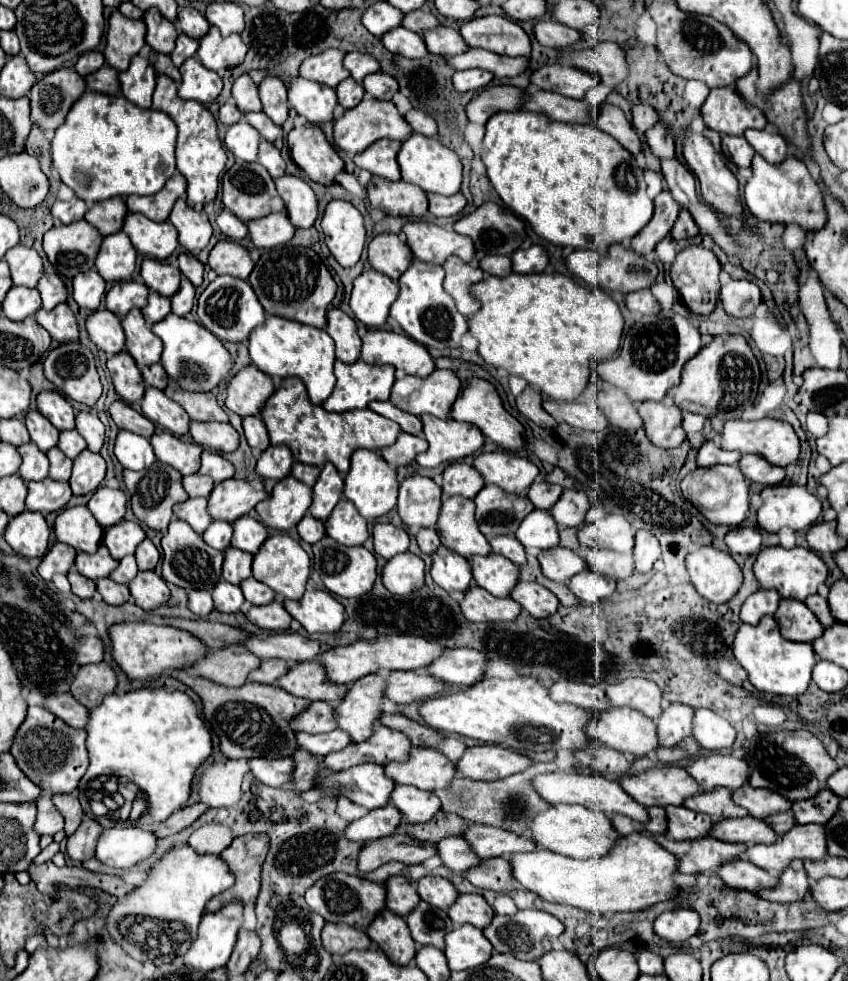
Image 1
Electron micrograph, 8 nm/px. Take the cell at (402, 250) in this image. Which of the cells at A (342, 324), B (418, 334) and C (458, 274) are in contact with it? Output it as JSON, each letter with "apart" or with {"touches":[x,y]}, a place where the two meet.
{"A":"apart","B":{"touches":[405,270]},"C":"apart"}

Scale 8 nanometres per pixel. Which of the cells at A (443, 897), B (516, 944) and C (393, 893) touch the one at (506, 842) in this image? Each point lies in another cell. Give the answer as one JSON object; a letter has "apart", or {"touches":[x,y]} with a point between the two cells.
{"A":"apart","B":"apart","C":"apart"}

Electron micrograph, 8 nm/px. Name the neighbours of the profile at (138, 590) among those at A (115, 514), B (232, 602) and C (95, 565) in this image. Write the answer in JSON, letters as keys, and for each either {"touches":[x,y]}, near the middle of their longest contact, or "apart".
{"A":"apart","B":"apart","C":"apart"}

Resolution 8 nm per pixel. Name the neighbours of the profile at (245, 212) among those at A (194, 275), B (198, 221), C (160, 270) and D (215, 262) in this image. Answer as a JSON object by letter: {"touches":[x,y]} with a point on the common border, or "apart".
{"A":"apart","B":"apart","C":"apart","D":"apart"}

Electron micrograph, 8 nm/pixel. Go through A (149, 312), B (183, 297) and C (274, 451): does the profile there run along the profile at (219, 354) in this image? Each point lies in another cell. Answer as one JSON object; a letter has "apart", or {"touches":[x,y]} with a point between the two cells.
{"A":{"touches":[161,320]},"B":{"touches":[178,315]},"C":"apart"}

